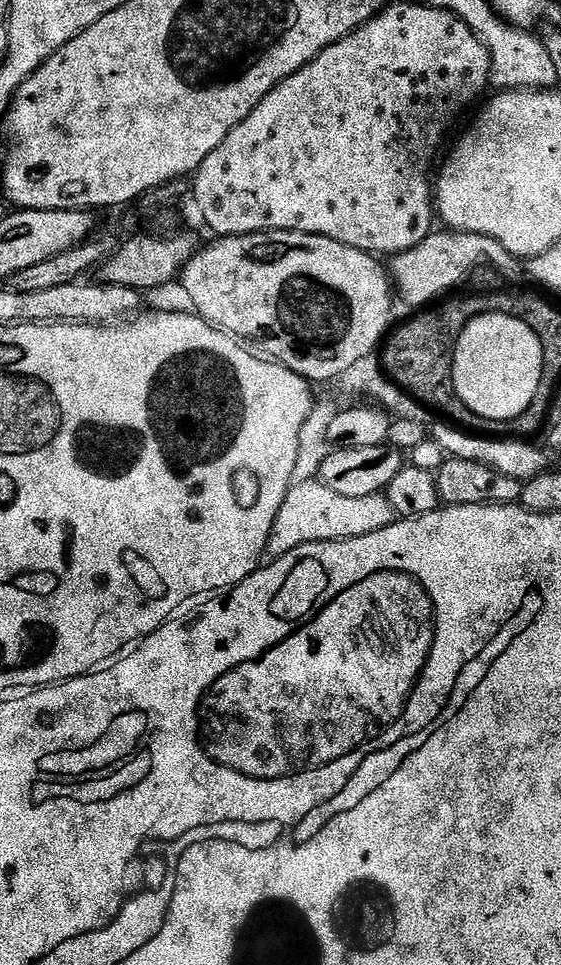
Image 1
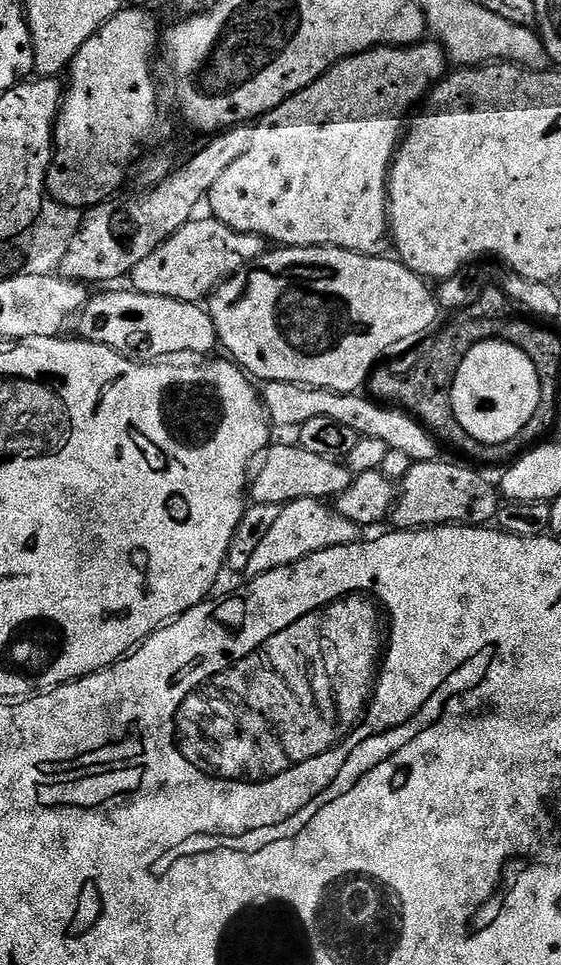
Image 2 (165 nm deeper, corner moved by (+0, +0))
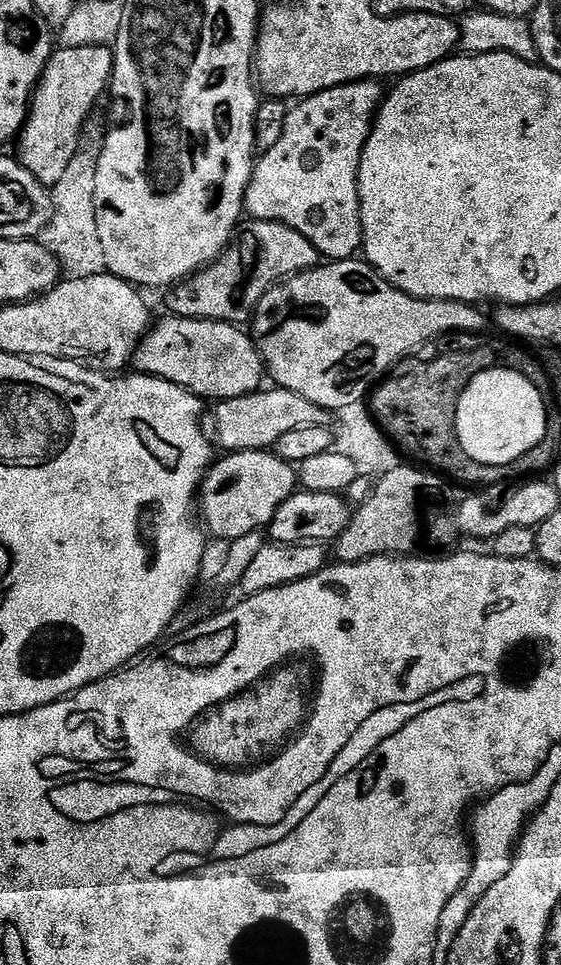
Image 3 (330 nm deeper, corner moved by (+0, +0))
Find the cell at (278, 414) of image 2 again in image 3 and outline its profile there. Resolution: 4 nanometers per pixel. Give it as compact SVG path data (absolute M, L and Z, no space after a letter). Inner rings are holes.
M279 386L269 387L267 390L254 392L242 398L219 401L216 408L211 409L212 428L216 431L215 443L225 449L225 453L234 452L262 452L275 449L278 438L290 434L290 430L306 430L306 426L332 428L333 413L322 406L314 406L314 402L306 402L298 394Z

